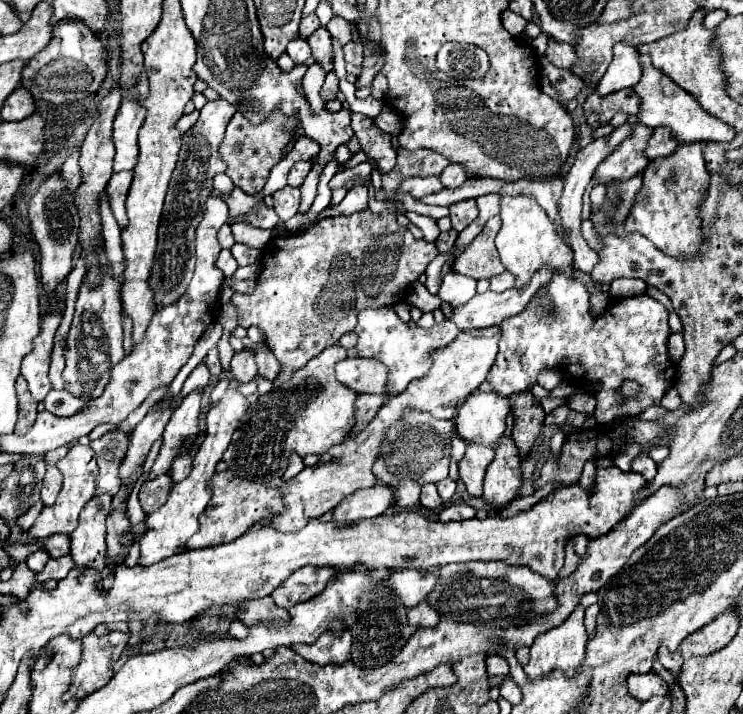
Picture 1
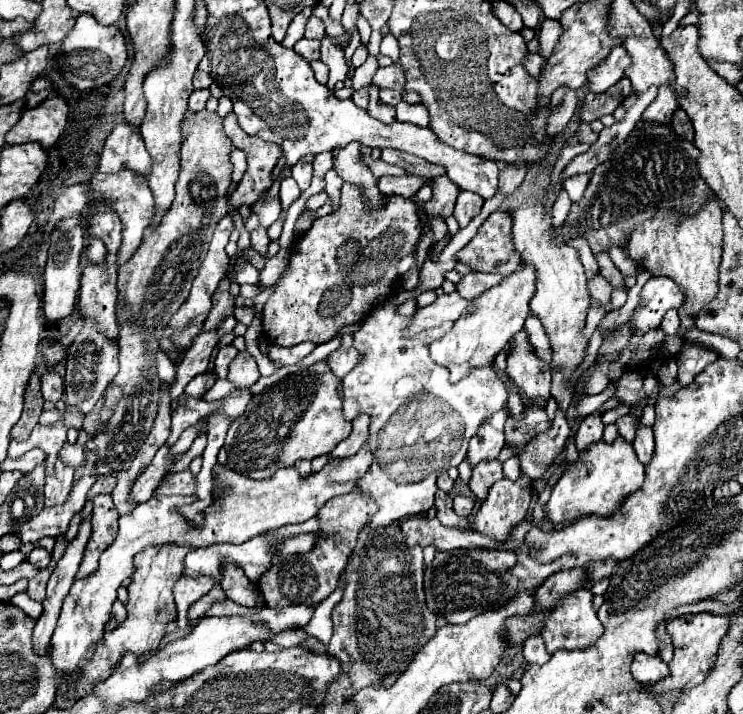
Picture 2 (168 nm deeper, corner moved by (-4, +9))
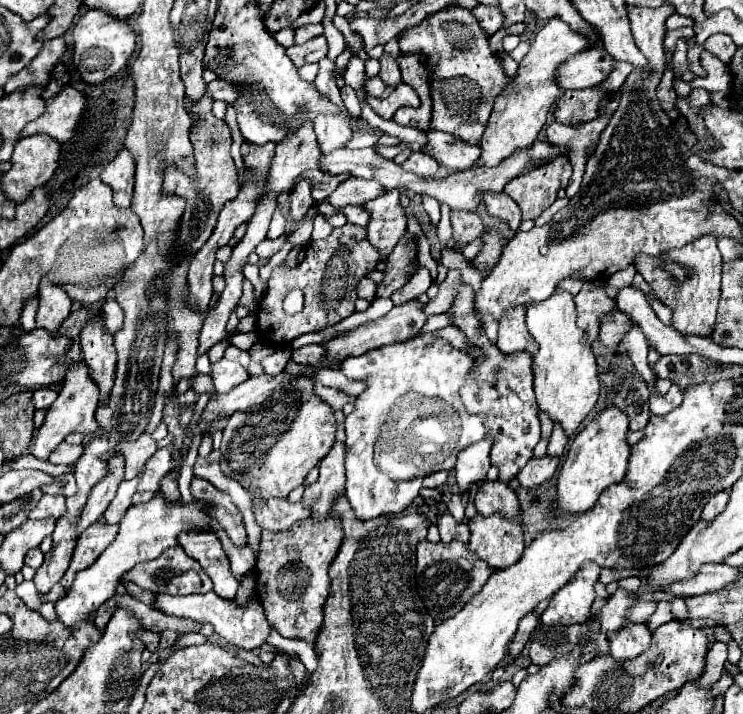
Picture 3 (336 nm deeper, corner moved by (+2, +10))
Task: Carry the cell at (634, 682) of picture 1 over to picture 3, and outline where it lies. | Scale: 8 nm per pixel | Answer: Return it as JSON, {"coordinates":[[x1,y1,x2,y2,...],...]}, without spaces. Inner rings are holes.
{"coordinates":[[629,623,625,629,611,633,611,655,615,661,629,661,645,653,651,645,651,633,643,623]]}

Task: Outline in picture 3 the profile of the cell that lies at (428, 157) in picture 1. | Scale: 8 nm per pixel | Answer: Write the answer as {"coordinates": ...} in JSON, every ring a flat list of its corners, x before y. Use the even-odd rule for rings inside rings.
{"coordinates":[[421,151,411,153,409,159,403,161,401,167,403,167,405,171,411,171,411,173,419,175,419,177,433,177,433,175,437,173,437,169,439,169,437,161,433,161,429,155,425,155,425,153,421,153]]}

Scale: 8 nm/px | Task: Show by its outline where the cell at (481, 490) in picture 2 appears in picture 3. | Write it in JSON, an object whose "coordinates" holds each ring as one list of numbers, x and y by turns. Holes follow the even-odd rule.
{"coordinates":[[495,479,495,481,481,481,477,495,475,495,475,507,481,515,491,515,493,511,505,513,505,517,521,517,521,509,519,509,519,501,515,491]]}

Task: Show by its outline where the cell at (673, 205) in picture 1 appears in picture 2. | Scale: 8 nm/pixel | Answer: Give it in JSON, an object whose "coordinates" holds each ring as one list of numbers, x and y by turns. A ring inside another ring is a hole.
{"coordinates":[[713,196,705,202,705,206,691,218,677,218,669,210,659,210,659,214,651,222,643,222,635,228,631,234,627,252,633,262,637,262,643,270,647,270,651,276,667,276,673,278,683,290,685,290,685,314,695,318,699,310,703,310,719,292,719,264,721,264,721,246,723,246,723,210,719,208,719,198]]}

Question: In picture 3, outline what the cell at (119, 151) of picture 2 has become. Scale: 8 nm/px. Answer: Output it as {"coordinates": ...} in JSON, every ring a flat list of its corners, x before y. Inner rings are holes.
{"coordinates":[[121,149,113,161,107,163,107,167,101,173,101,179,113,187,113,201,119,207,131,205,133,195,133,183,135,183,135,157,129,153,129,149]]}

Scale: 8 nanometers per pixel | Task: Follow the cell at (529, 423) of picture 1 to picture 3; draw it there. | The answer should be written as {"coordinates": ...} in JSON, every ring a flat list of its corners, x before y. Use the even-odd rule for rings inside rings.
{"coordinates":[[525,307,505,313,499,325,497,347,503,355,515,355,515,353,535,355,537,353,537,343,533,341,533,337,529,337,529,331,525,327]]}

